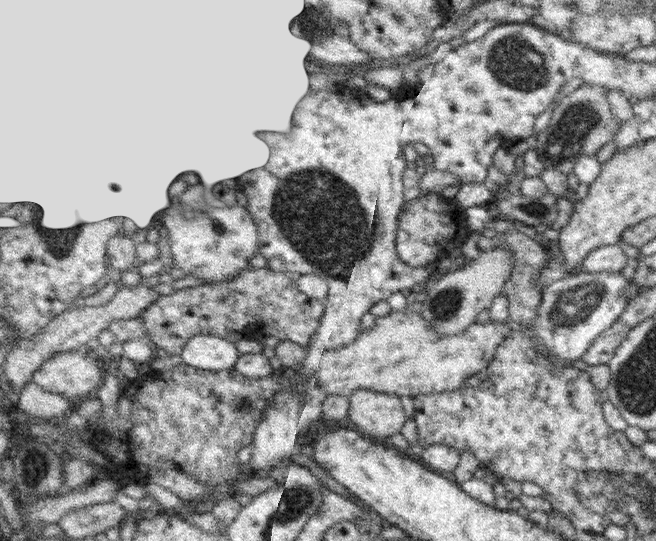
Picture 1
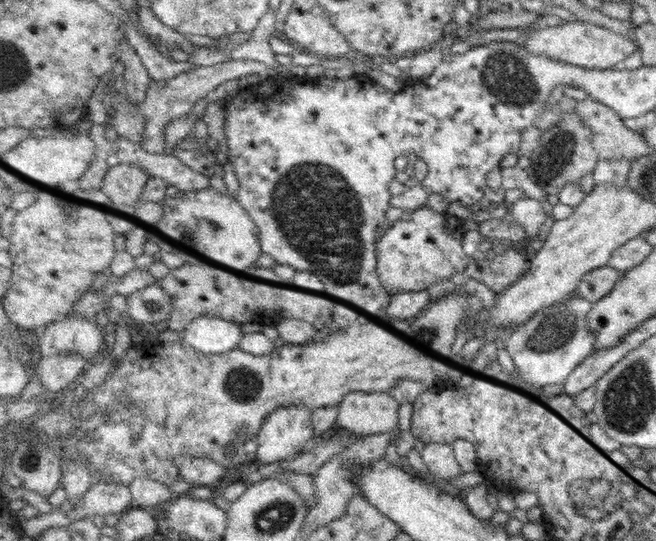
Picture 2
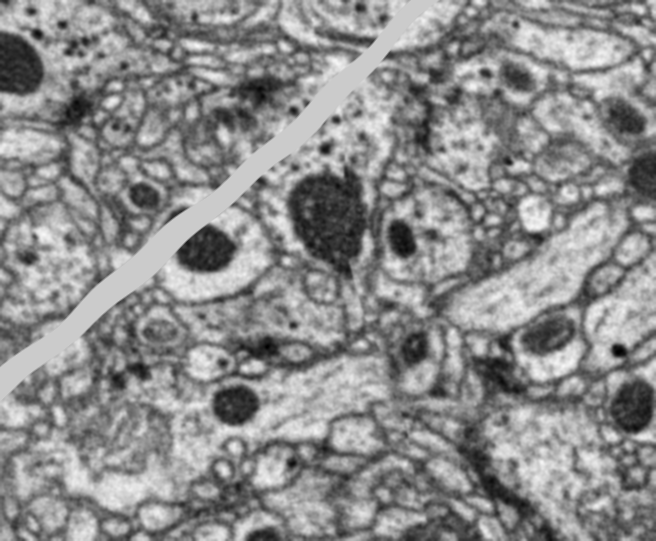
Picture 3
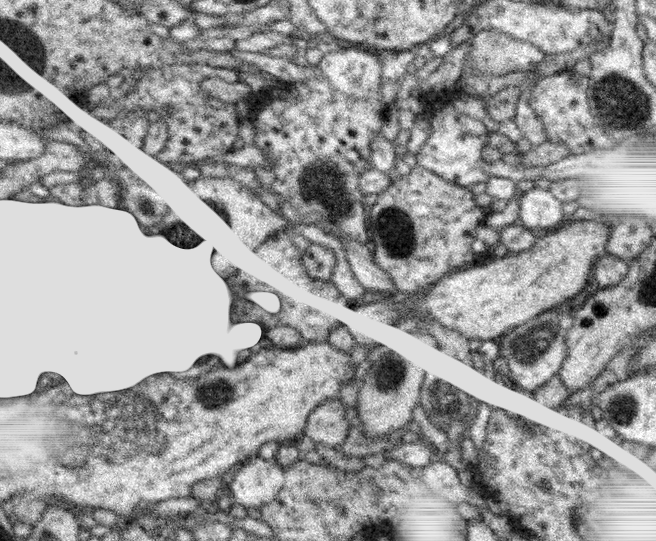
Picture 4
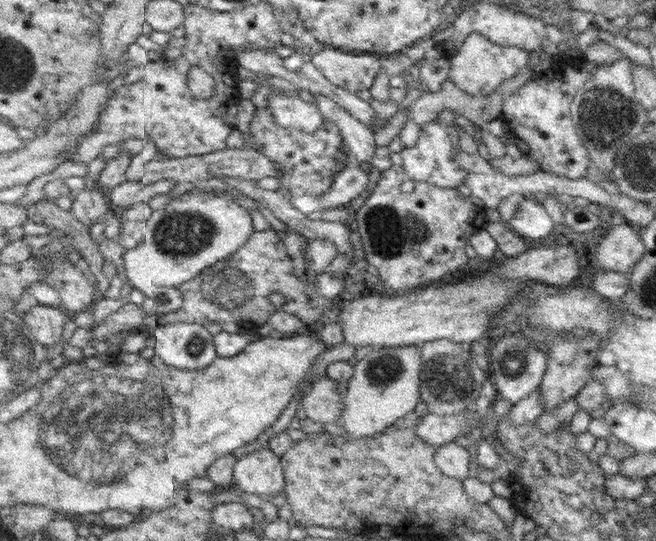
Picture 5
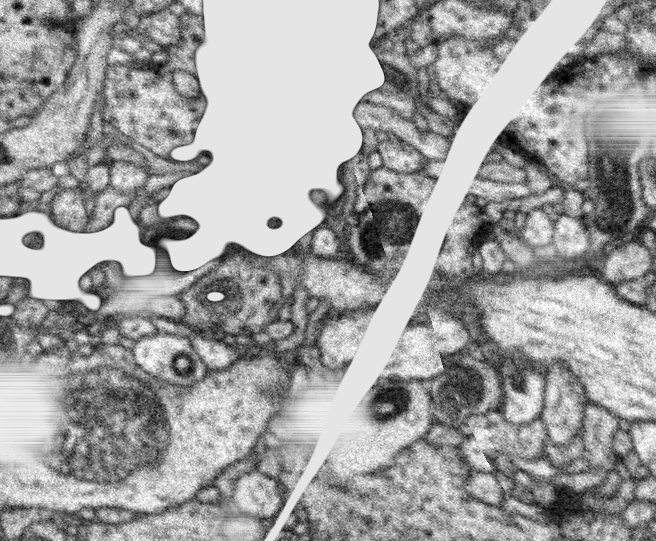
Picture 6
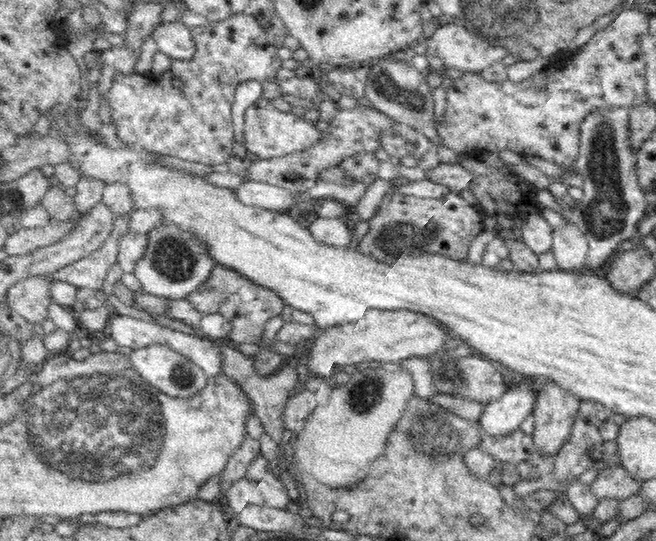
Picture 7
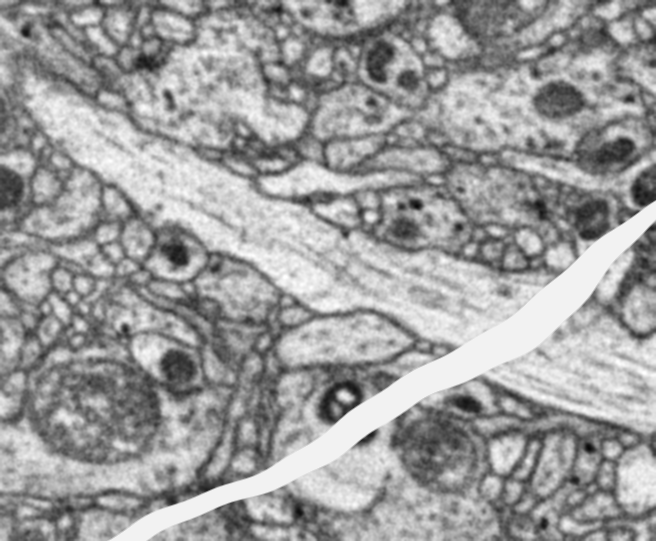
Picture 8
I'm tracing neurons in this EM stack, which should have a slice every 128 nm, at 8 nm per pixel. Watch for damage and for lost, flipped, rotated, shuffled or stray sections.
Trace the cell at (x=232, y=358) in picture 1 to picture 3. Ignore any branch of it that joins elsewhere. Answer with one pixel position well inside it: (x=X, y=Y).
(x=207, y=363)

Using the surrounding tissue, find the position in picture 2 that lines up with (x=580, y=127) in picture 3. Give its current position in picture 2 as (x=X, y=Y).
(x=568, y=130)

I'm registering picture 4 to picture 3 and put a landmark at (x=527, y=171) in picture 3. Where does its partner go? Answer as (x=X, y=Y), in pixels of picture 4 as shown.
(x=530, y=159)

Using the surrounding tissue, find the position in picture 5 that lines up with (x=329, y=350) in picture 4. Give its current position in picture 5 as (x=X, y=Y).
(x=331, y=337)

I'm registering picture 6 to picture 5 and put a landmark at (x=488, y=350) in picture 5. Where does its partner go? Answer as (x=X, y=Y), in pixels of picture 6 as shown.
(x=495, y=355)

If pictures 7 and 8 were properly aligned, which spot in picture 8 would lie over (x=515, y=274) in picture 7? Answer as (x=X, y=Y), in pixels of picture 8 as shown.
(x=504, y=270)

